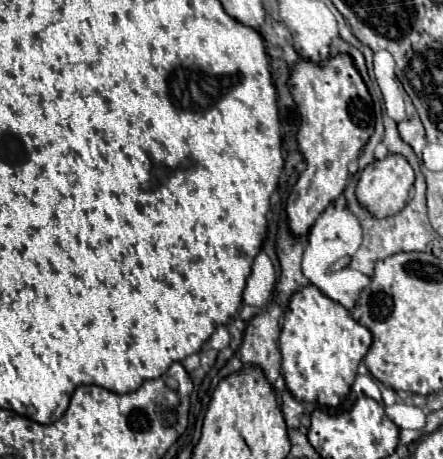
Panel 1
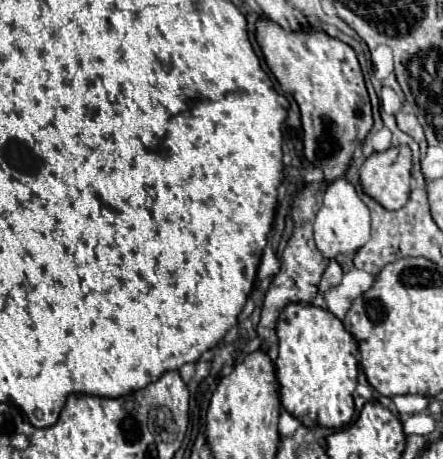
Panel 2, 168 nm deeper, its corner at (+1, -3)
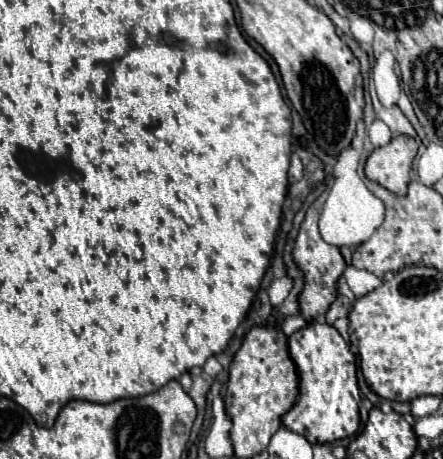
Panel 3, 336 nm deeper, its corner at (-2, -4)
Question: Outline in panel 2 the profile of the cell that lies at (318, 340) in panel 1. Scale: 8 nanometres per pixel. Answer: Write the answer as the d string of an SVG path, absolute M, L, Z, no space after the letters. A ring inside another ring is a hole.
M289 303L281 311L281 317L277 323L277 337L279 337L277 383L279 383L279 397L281 397L283 409L295 415L307 427L315 423L323 427L331 427L331 429L345 427L355 413L353 391L355 391L357 373L359 373L359 359L357 359L359 351L357 351L357 341L343 327L343 321L323 307L315 307L309 303Z

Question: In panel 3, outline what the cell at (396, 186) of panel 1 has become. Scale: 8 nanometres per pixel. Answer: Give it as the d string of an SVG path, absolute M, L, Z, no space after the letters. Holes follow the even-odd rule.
M396 136L386 146L376 148L366 160L366 178L382 184L390 192L404 196L412 160L418 152L418 144L410 136Z

